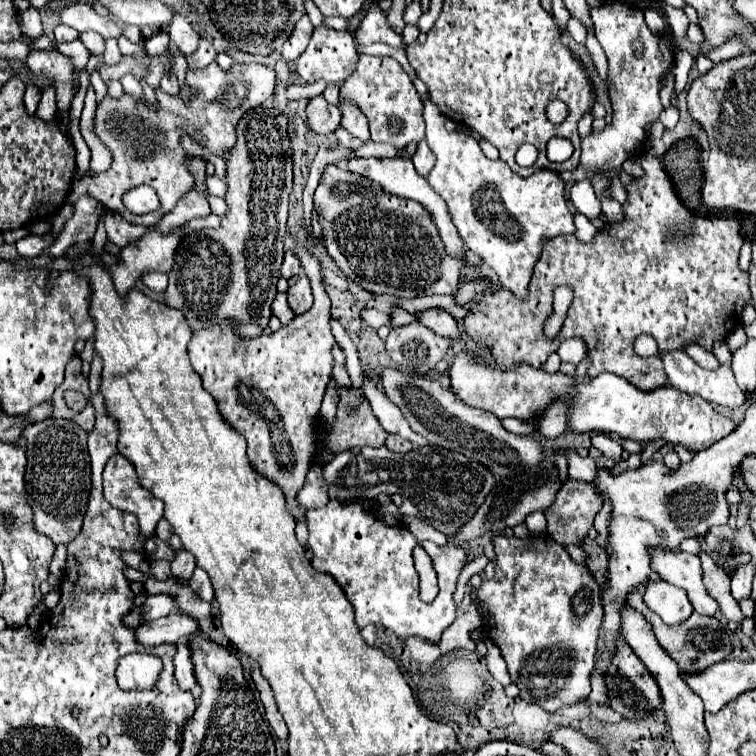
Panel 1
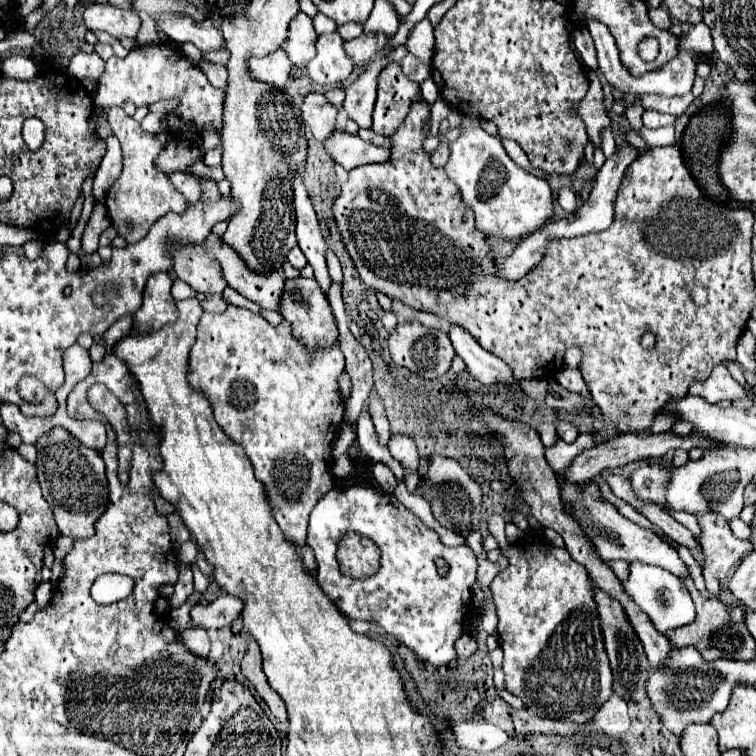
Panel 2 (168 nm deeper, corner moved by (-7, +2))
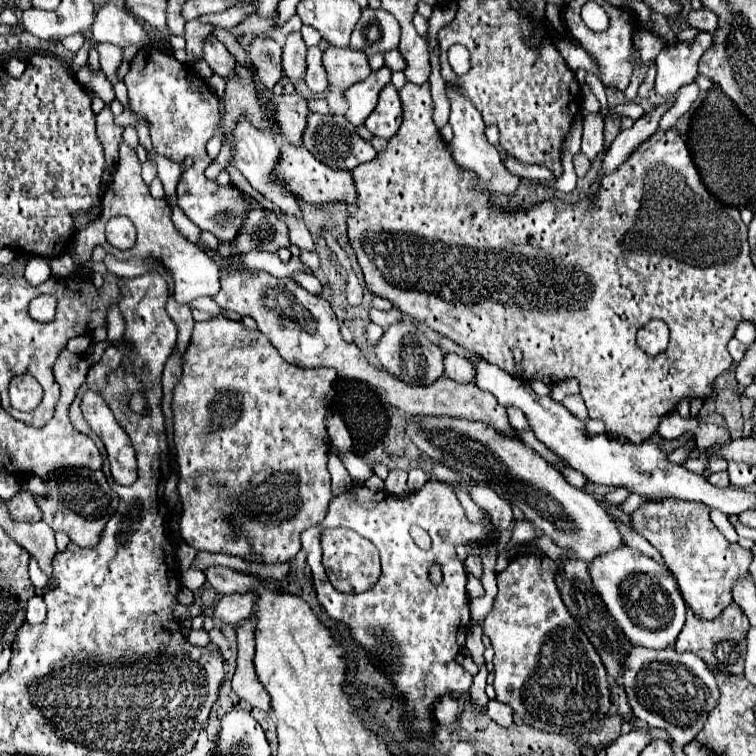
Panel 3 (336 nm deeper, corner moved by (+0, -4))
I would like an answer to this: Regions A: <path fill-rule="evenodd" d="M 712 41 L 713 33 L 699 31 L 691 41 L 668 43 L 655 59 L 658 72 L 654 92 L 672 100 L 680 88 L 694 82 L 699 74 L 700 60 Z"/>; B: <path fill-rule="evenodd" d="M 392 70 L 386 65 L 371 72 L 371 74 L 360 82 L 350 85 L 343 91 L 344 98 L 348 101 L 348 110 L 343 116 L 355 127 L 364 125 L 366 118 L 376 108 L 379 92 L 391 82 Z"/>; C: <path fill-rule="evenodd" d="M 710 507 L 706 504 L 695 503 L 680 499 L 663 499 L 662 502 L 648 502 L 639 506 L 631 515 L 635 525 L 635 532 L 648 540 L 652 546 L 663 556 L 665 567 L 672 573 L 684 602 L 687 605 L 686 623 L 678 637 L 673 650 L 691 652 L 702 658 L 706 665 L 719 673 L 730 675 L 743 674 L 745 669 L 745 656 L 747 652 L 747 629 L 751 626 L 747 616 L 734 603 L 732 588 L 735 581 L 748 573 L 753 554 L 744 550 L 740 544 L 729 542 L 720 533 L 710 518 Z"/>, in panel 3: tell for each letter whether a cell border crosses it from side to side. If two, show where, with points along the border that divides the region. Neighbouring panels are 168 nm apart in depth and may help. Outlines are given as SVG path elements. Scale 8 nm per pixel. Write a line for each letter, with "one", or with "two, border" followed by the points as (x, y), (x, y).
A: one
B: one
C: two, border (732, 600), (711, 619), (703, 619), (687, 607)

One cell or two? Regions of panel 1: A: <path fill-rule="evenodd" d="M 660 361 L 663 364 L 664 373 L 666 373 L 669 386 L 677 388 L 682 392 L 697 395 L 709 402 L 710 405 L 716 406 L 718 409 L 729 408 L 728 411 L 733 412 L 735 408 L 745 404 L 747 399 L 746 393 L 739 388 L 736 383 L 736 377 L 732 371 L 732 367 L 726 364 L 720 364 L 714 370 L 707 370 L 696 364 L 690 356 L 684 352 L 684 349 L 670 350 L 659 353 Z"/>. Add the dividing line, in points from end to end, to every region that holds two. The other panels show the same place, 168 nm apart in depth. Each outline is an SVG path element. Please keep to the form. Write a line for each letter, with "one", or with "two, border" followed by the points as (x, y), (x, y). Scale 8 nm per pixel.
A: one

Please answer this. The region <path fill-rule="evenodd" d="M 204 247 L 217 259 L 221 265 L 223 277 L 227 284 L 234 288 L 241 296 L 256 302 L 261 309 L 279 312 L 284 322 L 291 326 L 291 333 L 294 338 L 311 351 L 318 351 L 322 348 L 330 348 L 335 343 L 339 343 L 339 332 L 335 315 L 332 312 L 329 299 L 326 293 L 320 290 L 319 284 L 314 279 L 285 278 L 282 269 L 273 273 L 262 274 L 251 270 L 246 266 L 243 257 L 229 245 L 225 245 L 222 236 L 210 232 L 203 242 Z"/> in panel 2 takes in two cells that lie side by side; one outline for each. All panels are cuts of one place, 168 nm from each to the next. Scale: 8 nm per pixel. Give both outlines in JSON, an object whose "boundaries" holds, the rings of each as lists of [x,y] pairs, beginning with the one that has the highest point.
{"boundaries":[[[[210,232],[203,242],[204,247],[217,259],[218,265],[221,265],[221,270],[223,277],[227,284],[234,288],[241,296],[256,302],[261,309],[272,310],[273,312],[279,312],[281,305],[281,293],[284,293],[285,287],[285,274],[282,269],[273,271],[273,273],[262,274],[251,270],[249,266],[246,266],[245,260],[243,257],[238,254],[233,248],[229,245],[225,245],[225,242],[222,241],[222,236]]],[[[301,276],[286,278],[284,293],[281,293],[279,313],[284,322],[288,322],[291,326],[294,338],[300,340],[308,350],[318,351],[318,349],[330,348],[340,341],[337,322],[329,305],[329,299],[314,279]]]]}

